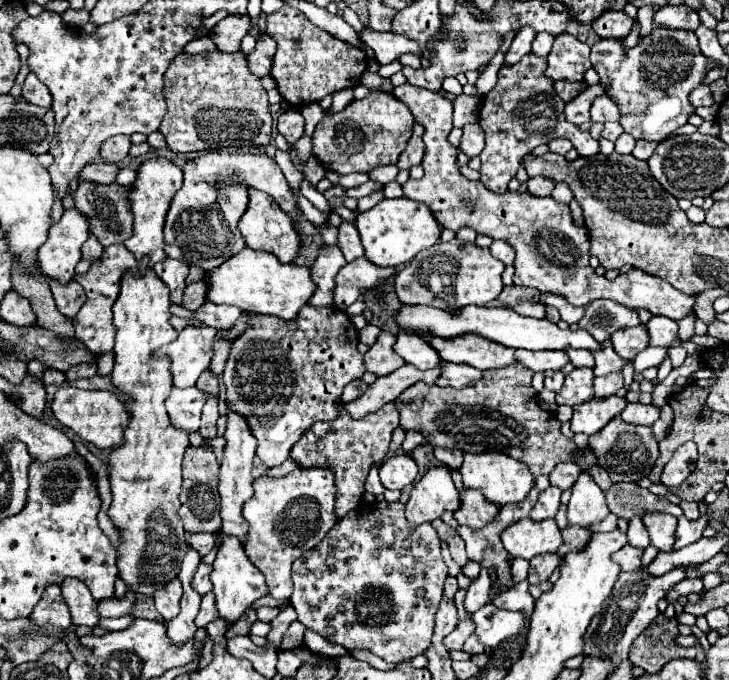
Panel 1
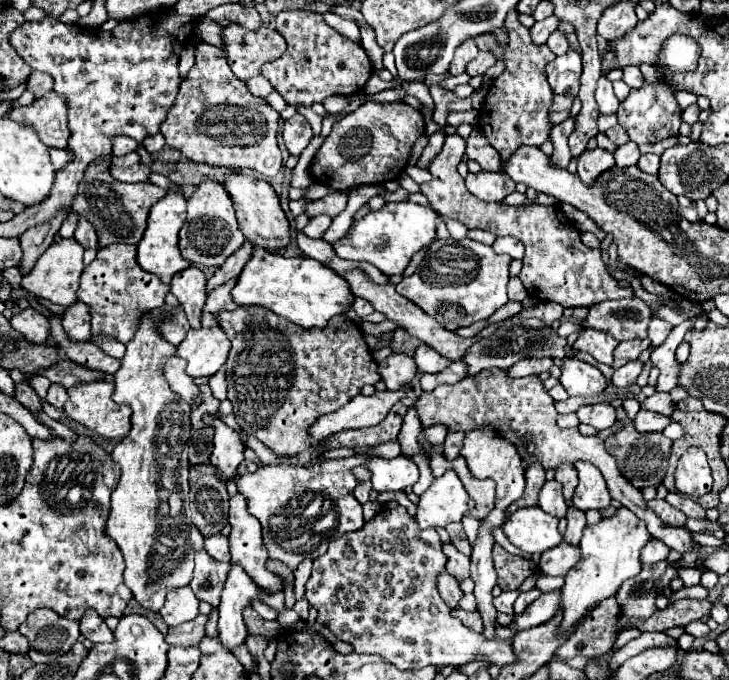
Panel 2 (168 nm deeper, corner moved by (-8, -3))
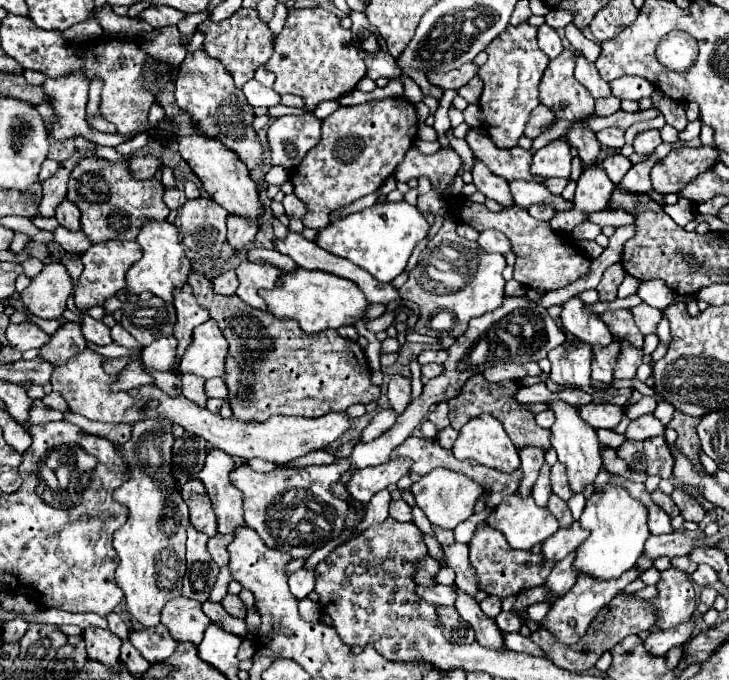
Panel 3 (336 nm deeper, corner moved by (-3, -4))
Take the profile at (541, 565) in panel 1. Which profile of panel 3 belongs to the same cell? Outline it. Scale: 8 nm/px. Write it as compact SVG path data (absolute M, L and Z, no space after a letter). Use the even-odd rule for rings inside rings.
M574 520L570 528L560 528L554 536L544 540L542 554L554 562L560 562L570 552L574 552L584 540L586 540L586 530L578 524L578 520Z

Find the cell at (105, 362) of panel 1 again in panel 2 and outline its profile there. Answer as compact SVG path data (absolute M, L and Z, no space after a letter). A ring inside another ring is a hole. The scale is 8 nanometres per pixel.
M99 337L99 339L91 339L93 343L97 343L109 357L113 359L123 359L125 355L125 345L119 343L117 339L107 339L107 337Z

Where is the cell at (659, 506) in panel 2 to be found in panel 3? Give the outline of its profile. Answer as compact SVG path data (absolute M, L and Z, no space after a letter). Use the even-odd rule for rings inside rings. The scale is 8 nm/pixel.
M656 490L656 492L652 492L652 500L654 500L654 502L656 502L668 516L678 516L678 514L680 514L678 506L672 502L672 498L670 498L668 494Z

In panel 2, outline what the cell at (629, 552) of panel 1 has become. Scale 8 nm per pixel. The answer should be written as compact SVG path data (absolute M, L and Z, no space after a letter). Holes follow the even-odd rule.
M653 539L649 541L643 551L641 551L641 563L657 563L657 561L663 561L667 559L667 553L669 553L669 547L659 541L659 539Z

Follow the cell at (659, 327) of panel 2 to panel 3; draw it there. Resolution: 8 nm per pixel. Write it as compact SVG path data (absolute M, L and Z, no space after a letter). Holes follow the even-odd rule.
M640 302L638 306L632 306L632 308L628 308L628 310L630 310L630 314L634 316L634 322L636 322L636 326L640 328L640 332L642 332L644 336L656 332L656 326L658 326L658 322L660 322L660 318L662 318L662 312L660 312L658 308L652 308L652 306L648 306L646 302Z

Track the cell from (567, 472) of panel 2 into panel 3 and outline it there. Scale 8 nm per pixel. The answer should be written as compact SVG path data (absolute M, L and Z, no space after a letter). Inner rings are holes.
M556 462L552 466L550 478L552 478L552 492L556 496L560 496L562 500L568 500L572 496L572 492L570 492L570 484L568 484L568 476L566 476L566 466Z

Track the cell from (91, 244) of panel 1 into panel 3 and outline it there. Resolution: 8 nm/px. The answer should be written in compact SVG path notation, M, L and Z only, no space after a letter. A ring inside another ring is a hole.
M64 200L60 206L58 206L58 212L54 216L62 226L70 228L70 230L80 230L80 210L70 202L70 200Z

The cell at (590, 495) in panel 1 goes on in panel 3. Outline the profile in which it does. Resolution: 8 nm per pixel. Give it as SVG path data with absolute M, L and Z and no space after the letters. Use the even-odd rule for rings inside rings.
M548 400L546 402L548 408L554 412L556 422L552 424L550 432L552 432L552 446L558 452L558 460L568 468L568 478L570 478L570 486L572 492L582 492L584 486L588 482L592 482L602 466L602 458L600 458L600 444L596 438L596 430L590 428L590 424L586 424L580 416L578 416L578 408L564 402L564 400Z

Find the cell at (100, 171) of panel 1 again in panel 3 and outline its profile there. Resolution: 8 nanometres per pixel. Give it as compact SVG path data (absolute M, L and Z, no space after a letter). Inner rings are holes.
M132 156L130 158L130 172L138 180L152 178L160 166L162 162L156 156Z

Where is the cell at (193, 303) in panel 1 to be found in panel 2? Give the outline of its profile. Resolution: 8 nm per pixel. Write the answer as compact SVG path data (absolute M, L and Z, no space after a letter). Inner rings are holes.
M245 241L245 245L243 245L237 253L233 253L233 255L215 271L215 275L213 275L211 279L207 279L205 291L209 293L209 291L225 285L225 283L231 281L231 279L237 279L239 273L241 273L241 269L245 267L245 263L247 263L249 257L251 257L251 251L253 251L253 243Z

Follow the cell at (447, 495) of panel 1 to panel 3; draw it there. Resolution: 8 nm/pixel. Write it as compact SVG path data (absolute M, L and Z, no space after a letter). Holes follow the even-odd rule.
M436 468L430 474L422 476L418 482L412 484L412 494L416 498L416 504L424 510L424 514L428 516L428 520L434 526L440 528L456 528L460 522L464 522L466 518L470 518L474 514L474 506L482 496L482 486L474 480L470 480L468 476L450 472L446 468Z

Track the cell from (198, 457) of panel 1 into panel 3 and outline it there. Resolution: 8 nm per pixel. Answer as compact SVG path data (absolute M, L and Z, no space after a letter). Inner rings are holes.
M188 480L182 488L182 498L190 508L190 522L194 524L194 528L208 536L216 536L218 524L204 484L200 480Z

